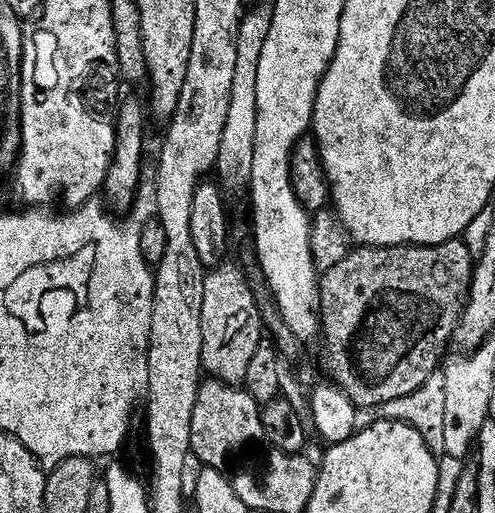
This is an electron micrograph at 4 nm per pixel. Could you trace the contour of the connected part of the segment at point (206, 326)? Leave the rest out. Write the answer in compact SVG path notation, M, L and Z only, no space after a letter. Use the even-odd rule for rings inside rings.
M222 263L212 268L205 279L205 299L201 303L201 339L203 340L203 368L216 381L227 385L242 386L245 374L249 372L249 362L257 347L265 339L265 326L260 313L260 298L255 298L249 277L238 264Z

